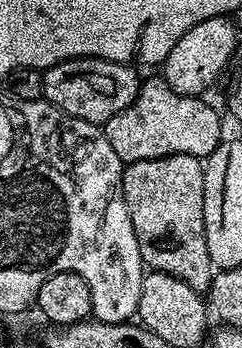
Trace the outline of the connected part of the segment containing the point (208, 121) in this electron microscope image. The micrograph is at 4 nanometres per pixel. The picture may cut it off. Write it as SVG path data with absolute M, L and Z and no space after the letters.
M155 76L140 85L139 95L129 108L102 123L101 129L124 164L174 154L188 154L205 160L225 138L219 113L202 97L173 92L162 77Z

